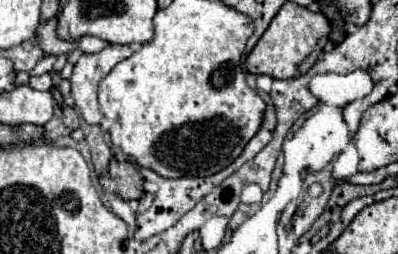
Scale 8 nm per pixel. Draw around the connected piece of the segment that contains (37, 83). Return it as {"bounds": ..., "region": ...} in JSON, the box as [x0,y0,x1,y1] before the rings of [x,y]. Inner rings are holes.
{"bounds":[29,71,53,91],"region":[[[53,71],[43,73],[43,75],[39,75],[39,77],[31,77],[29,85],[31,85],[33,89],[39,89],[39,91],[49,91],[51,85],[53,85]]]}

